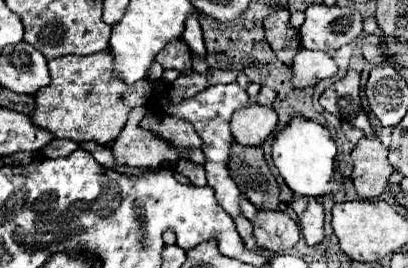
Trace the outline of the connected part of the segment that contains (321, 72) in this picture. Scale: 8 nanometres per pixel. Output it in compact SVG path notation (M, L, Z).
M299 49L291 63L291 85L293 87L309 87L321 79L335 77L337 65L329 53Z

